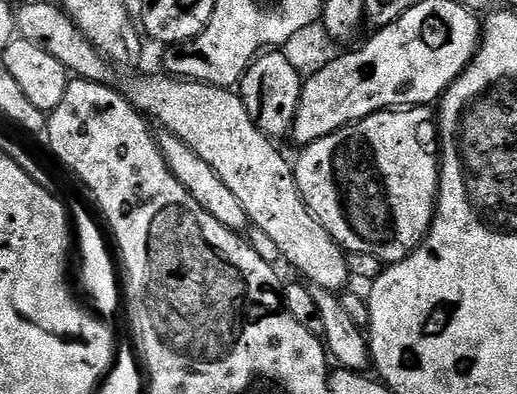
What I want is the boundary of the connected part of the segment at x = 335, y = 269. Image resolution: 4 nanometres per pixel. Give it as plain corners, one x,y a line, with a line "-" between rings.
159,75
140,76
129,82
126,95
137,112
148,118
156,116
163,131
178,134
202,162
210,162
214,174
242,202
242,210
246,210
254,228
274,242
283,263
293,264
308,284
317,284
334,293
347,289
350,273
345,249
308,211
296,185
293,165
272,145
273,137
258,130
239,95
231,88

